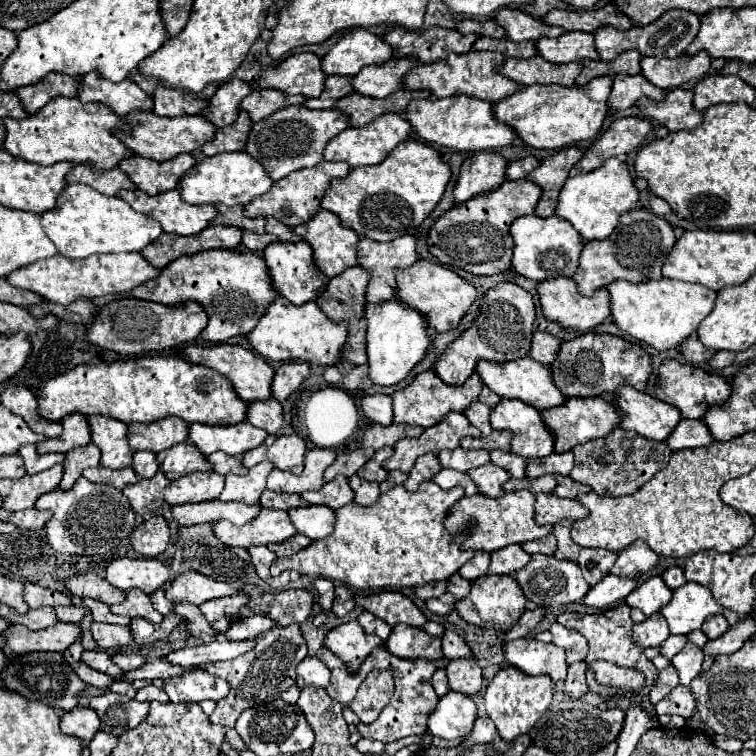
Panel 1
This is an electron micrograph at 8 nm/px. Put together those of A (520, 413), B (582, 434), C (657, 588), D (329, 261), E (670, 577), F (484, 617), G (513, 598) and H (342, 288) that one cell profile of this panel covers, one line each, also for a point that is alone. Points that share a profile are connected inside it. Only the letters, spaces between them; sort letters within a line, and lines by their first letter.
A
B
C
D
E
F G
H

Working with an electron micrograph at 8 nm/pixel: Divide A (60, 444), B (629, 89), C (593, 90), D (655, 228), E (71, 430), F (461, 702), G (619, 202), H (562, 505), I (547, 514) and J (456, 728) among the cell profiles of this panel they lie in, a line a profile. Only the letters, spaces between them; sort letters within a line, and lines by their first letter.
A E
B
C
D
F J
G
H I

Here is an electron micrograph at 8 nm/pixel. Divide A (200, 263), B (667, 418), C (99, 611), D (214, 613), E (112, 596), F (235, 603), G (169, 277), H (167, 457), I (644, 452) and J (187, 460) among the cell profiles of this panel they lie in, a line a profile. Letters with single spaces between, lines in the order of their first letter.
A G
B
C
D F
E
H J
I

